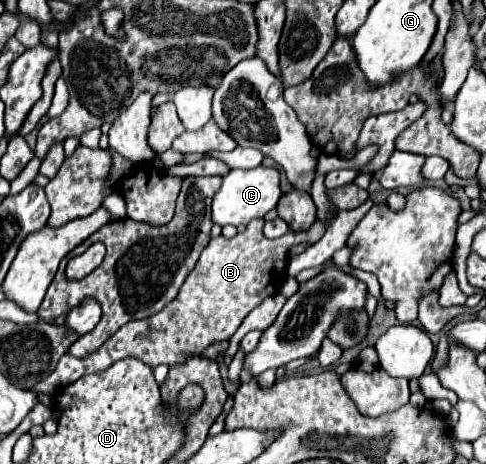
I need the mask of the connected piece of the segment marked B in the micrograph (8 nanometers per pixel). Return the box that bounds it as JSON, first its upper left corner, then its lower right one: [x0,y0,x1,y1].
[32,214,336,394]

